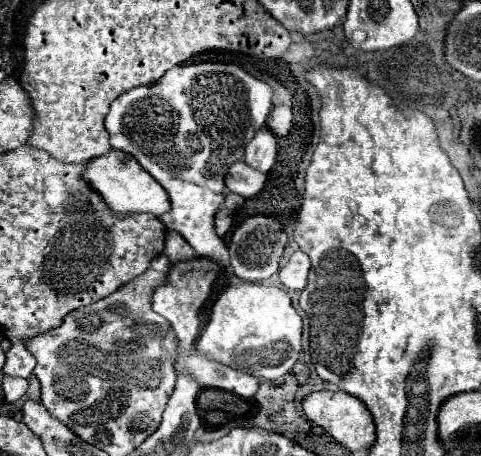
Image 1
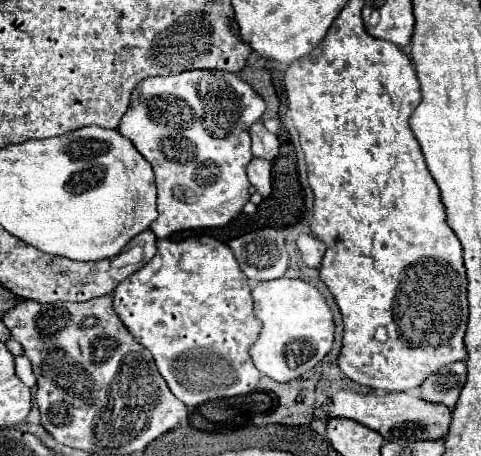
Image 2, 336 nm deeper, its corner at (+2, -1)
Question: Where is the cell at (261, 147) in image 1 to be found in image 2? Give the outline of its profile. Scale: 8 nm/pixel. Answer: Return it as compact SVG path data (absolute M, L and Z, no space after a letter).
M262 121L254 123L250 127L250 137L252 137L252 155L254 157L262 157L262 159L276 159L278 151L280 151L280 141L274 133L270 133Z

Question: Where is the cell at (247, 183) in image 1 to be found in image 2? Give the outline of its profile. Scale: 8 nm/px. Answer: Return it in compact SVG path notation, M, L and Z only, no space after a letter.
M256 157L248 165L248 179L262 197L268 197L270 191L272 191L272 173L270 173L270 169L272 169L270 161L256 159Z

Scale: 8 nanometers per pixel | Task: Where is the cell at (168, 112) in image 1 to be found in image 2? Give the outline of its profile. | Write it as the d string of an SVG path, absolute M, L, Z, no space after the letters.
M184 71L168 77L152 77L136 85L118 131L134 143L156 173L158 219L150 229L158 239L166 239L172 233L186 229L224 227L242 213L242 207L250 199L246 165L252 159L252 151L248 129L254 121L262 119L264 109L266 103L262 97L238 75L226 71Z

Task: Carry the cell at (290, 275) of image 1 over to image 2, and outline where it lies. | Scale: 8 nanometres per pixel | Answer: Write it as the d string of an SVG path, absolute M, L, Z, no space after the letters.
M302 233L298 239L298 249L302 253L302 261L308 265L308 267L318 267L322 257L324 257L324 251L326 251L326 245L322 245L322 241L318 237L314 237L312 233Z

